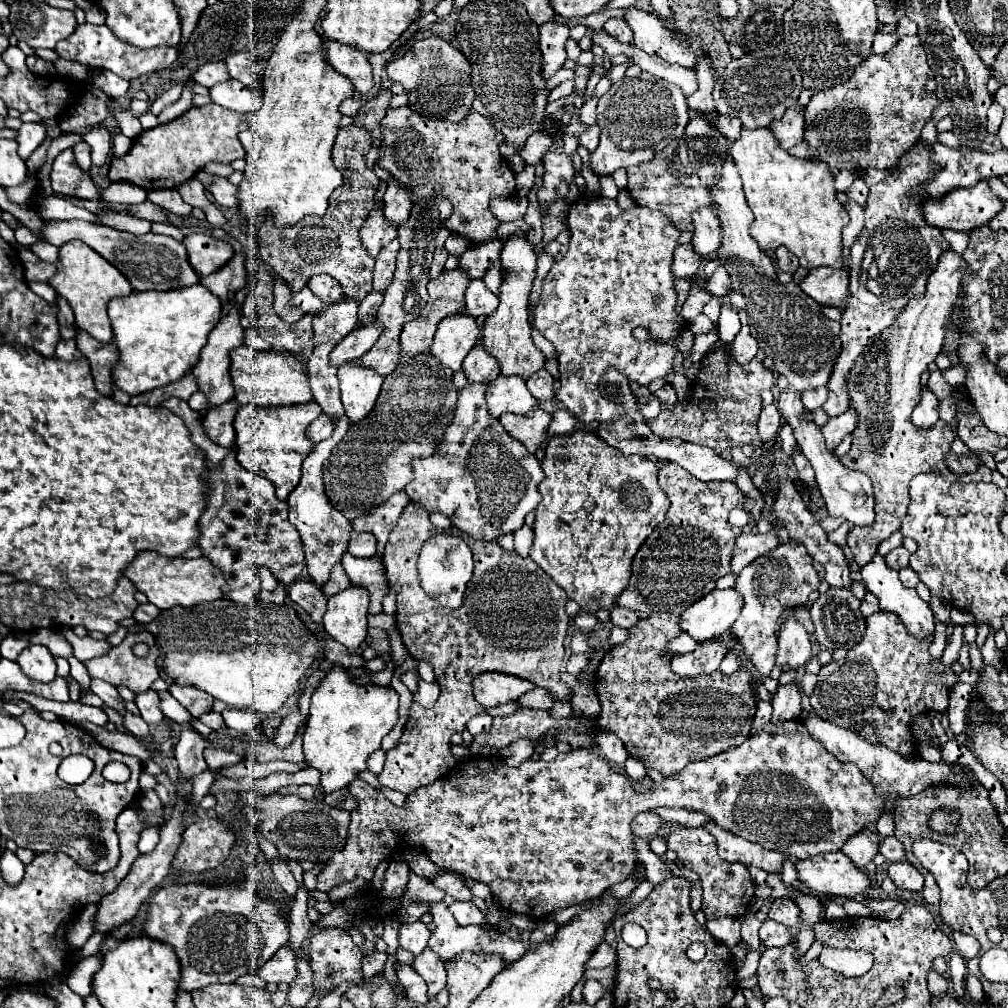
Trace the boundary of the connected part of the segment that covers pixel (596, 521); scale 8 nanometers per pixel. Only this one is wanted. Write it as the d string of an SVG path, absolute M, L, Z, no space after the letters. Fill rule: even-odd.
M574 431L570 435L554 435L548 439L546 443L546 455L542 459L542 471L544 471L544 479L542 483L538 485L540 493L542 493L542 503L536 507L536 523L534 523L534 547L530 551L530 557L532 561L552 577L552 581L556 585L560 585L566 595L570 599L574 599L582 611L586 613L596 613L598 609L612 609L614 607L614 601L616 597L626 589L628 581L630 581L630 561L634 557L634 553L640 549L640 545L646 541L646 537L654 531L654 527L658 523L664 521L666 517L666 509L668 509L668 497L666 493L660 489L658 481L656 481L656 463L650 461L648 457L642 457L642 455L622 455L618 449L606 445L606 441L602 441L596 433L590 433L590 431Z

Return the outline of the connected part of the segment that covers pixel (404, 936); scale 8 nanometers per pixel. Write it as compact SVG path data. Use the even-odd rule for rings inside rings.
M416 921L416 923L406 923L400 927L400 945L404 949L408 949L412 955L420 955L426 945L428 945L428 939L430 939L430 929L422 923L422 921Z

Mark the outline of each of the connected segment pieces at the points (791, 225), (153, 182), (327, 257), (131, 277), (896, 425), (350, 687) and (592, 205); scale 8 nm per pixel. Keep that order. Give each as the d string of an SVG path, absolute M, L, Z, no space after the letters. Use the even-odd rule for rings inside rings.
M742 129L740 139L732 143L730 149L738 175L744 183L746 201L754 213L754 221L750 223L750 235L762 247L764 251L774 251L780 245L784 245L788 251L792 251L800 267L804 269L816 269L816 267L832 267L842 269L844 257L842 257L842 229L848 225L850 217L846 215L846 209L836 201L834 191L834 175L830 173L830 167L826 163L816 163L810 159L798 159L788 155L784 149L780 149L778 141L774 141L774 135L770 135L770 129Z
M218 105L192 107L166 125L142 131L132 141L130 153L112 159L108 177L110 181L130 181L146 191L174 189L196 175L208 161L232 163L234 159L244 157L246 151L240 141L240 133L252 125L252 119L254 115L250 113L228 111Z
M348 125L338 131L338 137L332 147L332 161L336 169L342 173L344 183L330 195L330 205L324 217L304 217L296 225L278 229L274 227L272 217L268 215L258 229L260 257L266 265L270 265L276 275L292 289L302 289L312 275L326 273L332 275L340 285L348 299L362 301L372 291L372 267L374 261L366 257L366 249L362 249L360 229L374 207L374 193L380 187L380 179L374 171L366 167L364 155L370 151L370 135L366 129L358 129L356 125Z
M46 221L42 227L42 239L50 245L64 245L72 239L78 239L92 247L98 255L102 255L110 265L114 265L136 291L170 291L178 287L188 287L198 283L198 275L192 273L186 249L180 241L164 235L132 235L132 233L122 233L116 229L110 229L106 225L96 225L88 221Z
M948 251L946 255L942 255L936 271L930 275L924 299L908 301L908 305L896 315L892 325L886 327L882 333L878 333L874 339L870 339L870 345L850 369L850 377L848 377L850 381L846 383L850 399L886 399L886 401L878 401L878 405L874 405L874 401L862 401L862 405L850 405L850 409L854 409L858 415L858 425L856 431L852 433L854 439L852 449L842 457L842 465L866 473L872 481L874 499L876 499L876 507L874 507L876 519L872 527L870 529L854 527L848 533L848 547L852 549L858 567L870 563L878 545L884 539L888 539L894 531L900 529L910 499L908 483L914 475L934 471L950 482L990 483L992 481L992 471L986 465L980 465L978 471L974 471L972 475L959 476L946 469L942 457L950 451L950 443L956 437L950 423L937 421L933 427L924 430L914 427L914 423L910 421L910 413L914 411L914 405L918 405L920 401L920 391L922 391L920 375L926 371L926 361L922 361L922 357L924 353L932 353L932 361L934 361L942 351L944 333L946 327L950 325L952 305L956 303L960 293L962 269L966 269L966 261L962 261L960 253ZM866 381L890 381L890 385L886 385L886 393L884 393L884 389L876 389L880 387L876 383L868 385L866 389Z
M340 665L326 673L326 679L312 695L310 719L304 729L304 761L320 771L320 791L332 793L350 785L364 769L372 751L398 721L398 693L392 687L360 687Z
M582 195L576 203L572 203L566 225L570 229L570 249L562 261L552 265L548 277L544 279L540 303L534 309L536 329L554 345L558 353L560 389L556 391L556 399L564 403L582 423L614 421L614 417L624 413L624 407L612 397L602 397L600 391L600 375L610 365L638 385L648 385L656 377L674 373L672 357L678 351L670 345L658 345L658 341L670 341L680 335L680 325L674 313L674 277L670 273L670 261L674 249L678 247L676 239L680 231L674 231L674 225L670 225L662 213L638 205L630 211L622 211L614 199L606 199L602 195ZM658 295L662 301L656 303ZM636 327L648 329L650 339L646 343L634 339L632 331Z

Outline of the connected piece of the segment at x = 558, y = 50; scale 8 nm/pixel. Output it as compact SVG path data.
M554 21L540 27L540 53L542 53L542 79L548 81L566 61L564 43L568 41L568 27Z

